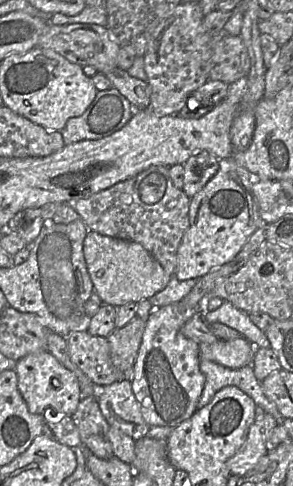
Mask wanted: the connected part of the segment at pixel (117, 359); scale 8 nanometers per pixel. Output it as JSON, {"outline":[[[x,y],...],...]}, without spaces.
{"outline":[[[136,316],[107,337],[112,362],[118,369],[126,370],[134,366],[145,327],[146,321]]]}

